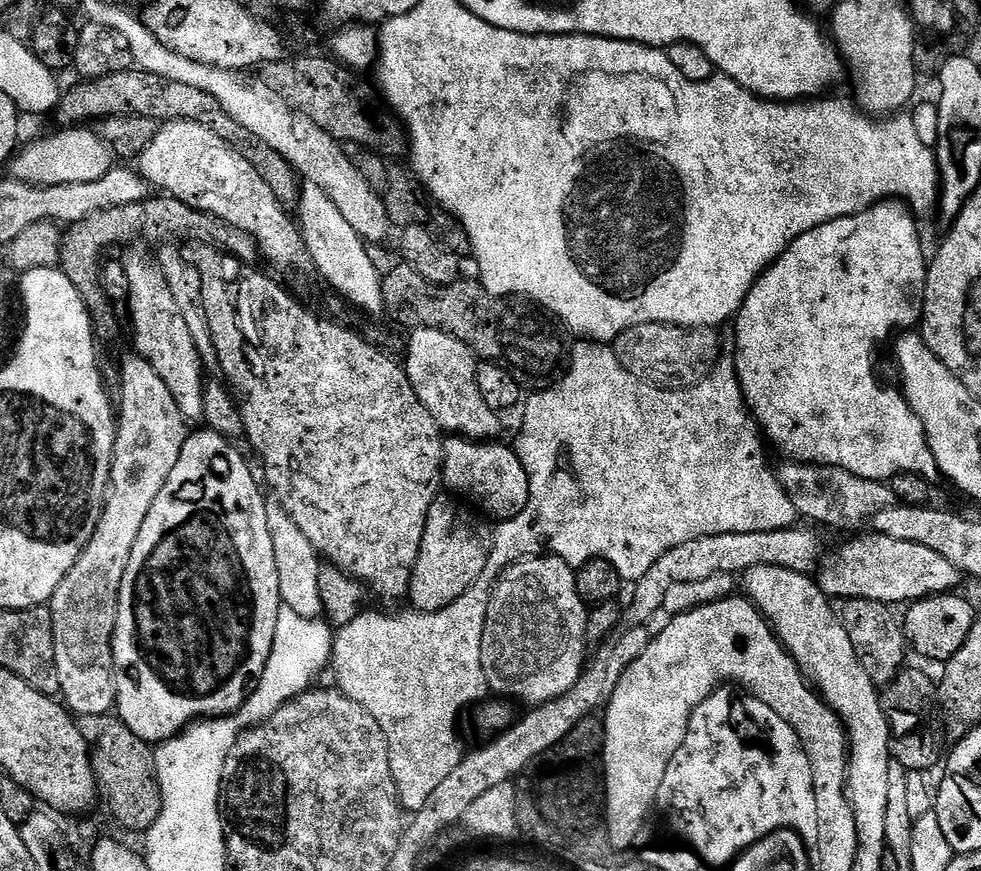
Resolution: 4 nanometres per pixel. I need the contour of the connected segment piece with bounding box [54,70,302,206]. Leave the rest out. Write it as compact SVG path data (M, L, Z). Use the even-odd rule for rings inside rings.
M139 70L111 72L108 76L88 78L80 83L84 84L76 84L69 92L67 89L61 95L60 102L54 109L54 117L60 123L57 125L84 126L89 123L87 120L99 122L109 120L111 116L141 116L157 122L198 122L218 134L218 138L225 140L235 152L246 158L246 162L254 165L258 174L262 174L262 182L266 182L266 186L274 190L281 204L291 206L297 203L302 184L292 165L287 164L277 152L270 150L270 146L266 146L257 136L250 134L250 130L238 126L238 122L234 122L234 118L230 118L214 98L210 98L210 94L182 82L174 82Z

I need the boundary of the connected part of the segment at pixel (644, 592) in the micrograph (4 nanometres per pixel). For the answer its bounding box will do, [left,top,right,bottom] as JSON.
[623,526,826,628]

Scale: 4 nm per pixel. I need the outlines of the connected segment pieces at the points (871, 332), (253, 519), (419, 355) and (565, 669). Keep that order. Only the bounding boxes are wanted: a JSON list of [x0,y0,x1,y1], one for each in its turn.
[[734,202,941,482],[112,431,282,746],[402,328,501,442],[482,554,589,706]]

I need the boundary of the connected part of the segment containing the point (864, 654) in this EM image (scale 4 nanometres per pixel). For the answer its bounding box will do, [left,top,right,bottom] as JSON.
[832,598,906,686]

